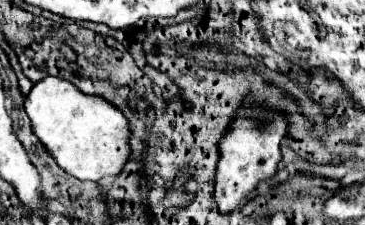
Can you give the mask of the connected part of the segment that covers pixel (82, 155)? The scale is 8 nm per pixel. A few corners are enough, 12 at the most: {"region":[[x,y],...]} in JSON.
{"region":[[46,76],[24,100],[32,132],[78,180],[120,174],[128,120]]}

